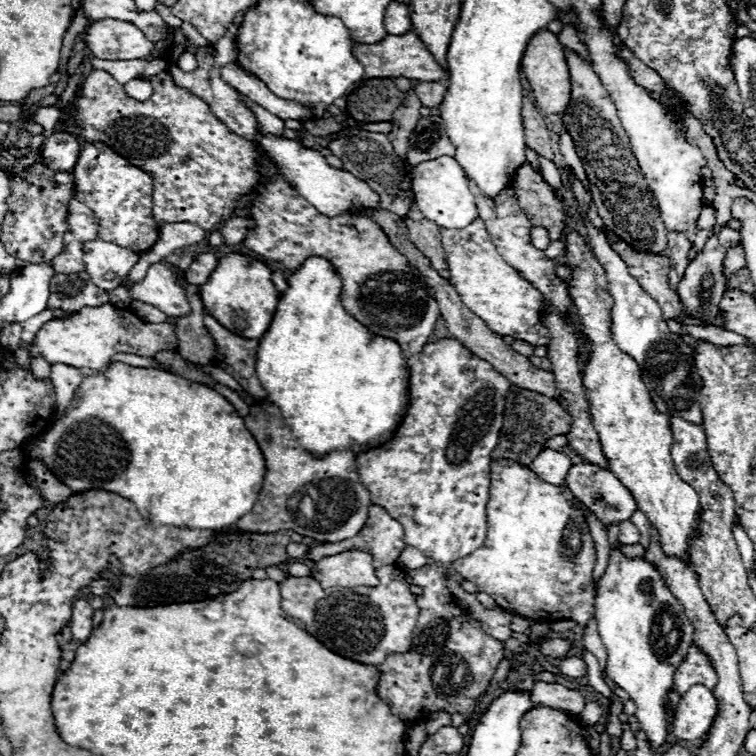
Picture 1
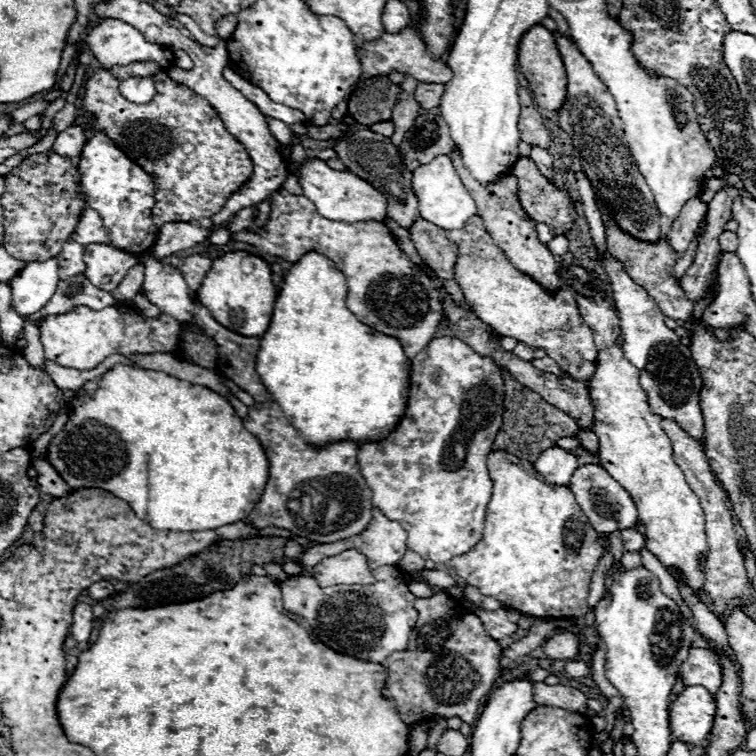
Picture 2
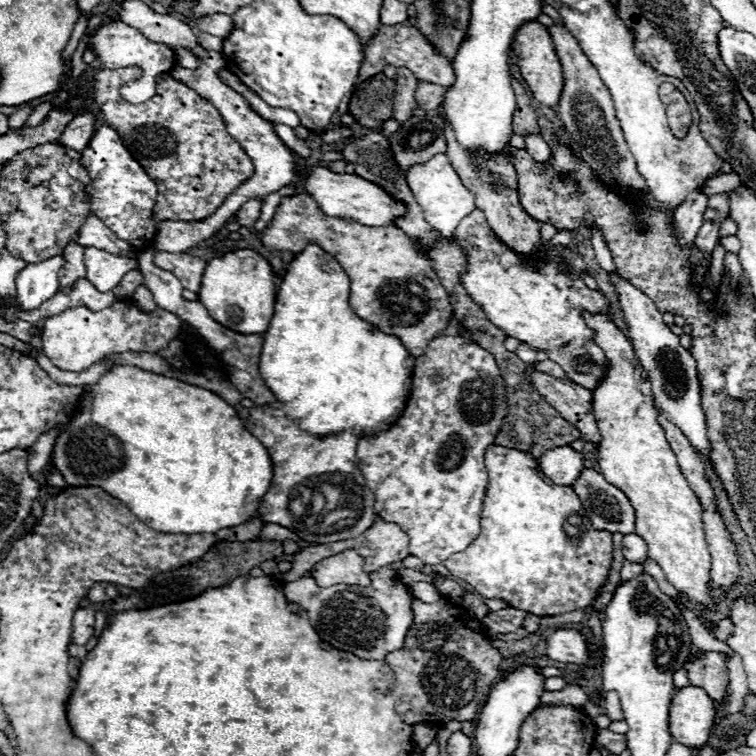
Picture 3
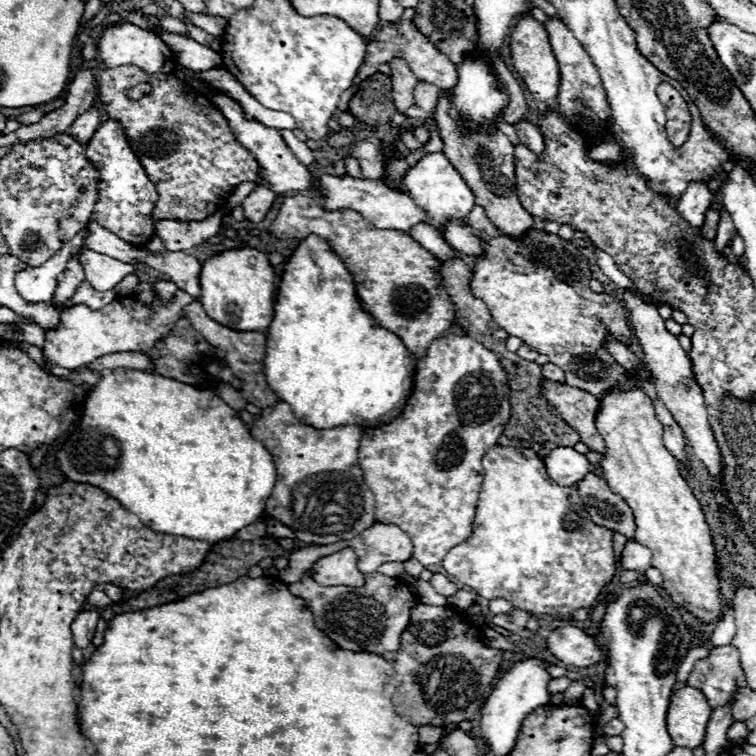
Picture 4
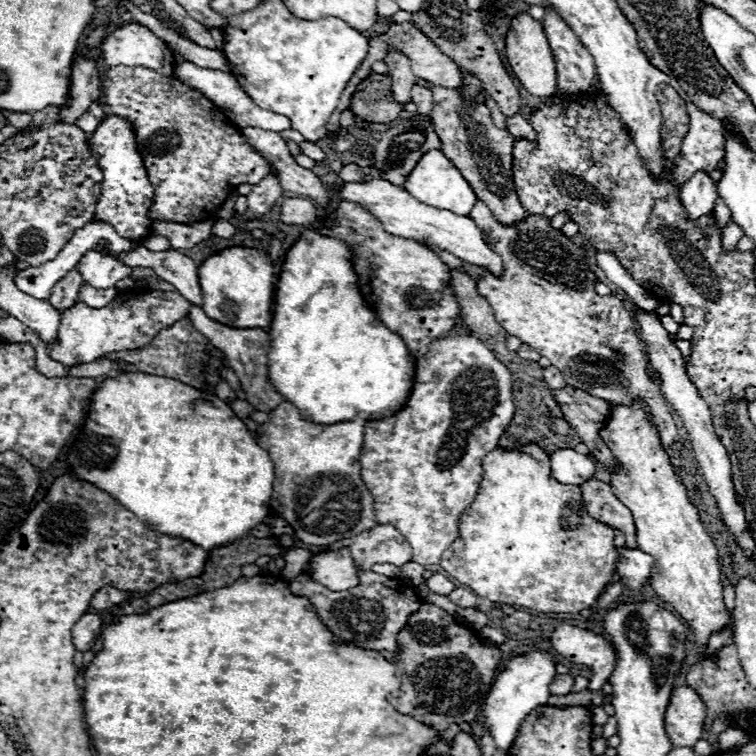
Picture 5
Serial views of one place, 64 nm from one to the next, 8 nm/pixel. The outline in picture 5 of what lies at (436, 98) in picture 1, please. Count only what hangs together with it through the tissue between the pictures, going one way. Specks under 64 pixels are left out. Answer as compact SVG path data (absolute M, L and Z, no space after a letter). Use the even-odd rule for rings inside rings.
M412 86L410 96L412 96L412 102L418 106L420 114L430 114L430 110L432 110L432 94L430 94L430 90L426 90L422 86Z

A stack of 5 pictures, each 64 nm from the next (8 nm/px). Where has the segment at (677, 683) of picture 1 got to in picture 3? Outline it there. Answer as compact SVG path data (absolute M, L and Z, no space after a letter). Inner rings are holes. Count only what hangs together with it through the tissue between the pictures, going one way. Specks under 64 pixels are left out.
M704 652L704 656L686 664L692 686L704 688L714 702L722 702L728 690L728 668L722 652Z

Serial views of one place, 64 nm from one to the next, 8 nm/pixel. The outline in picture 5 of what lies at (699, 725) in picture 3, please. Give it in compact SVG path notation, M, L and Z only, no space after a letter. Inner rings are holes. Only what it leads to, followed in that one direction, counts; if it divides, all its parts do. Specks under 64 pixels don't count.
M676 686L666 708L666 734L674 748L692 748L702 736L706 706L700 696L688 686Z

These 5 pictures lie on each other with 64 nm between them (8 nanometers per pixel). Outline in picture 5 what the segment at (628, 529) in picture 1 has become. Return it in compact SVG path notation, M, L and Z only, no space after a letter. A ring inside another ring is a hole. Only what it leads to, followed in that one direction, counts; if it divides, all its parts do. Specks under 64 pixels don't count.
M624 548L618 556L616 562L616 574L624 582L624 590L630 600L638 598L642 594L644 584L650 580L650 570L652 570L654 558L642 550L628 550Z

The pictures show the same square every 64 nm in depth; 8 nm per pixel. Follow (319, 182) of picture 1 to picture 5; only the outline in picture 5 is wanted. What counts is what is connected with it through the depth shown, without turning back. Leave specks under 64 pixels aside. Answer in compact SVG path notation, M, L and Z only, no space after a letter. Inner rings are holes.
M378 178L364 182L364 184L348 182L336 194L342 196L342 200L352 200L352 202L364 204L376 218L380 218L384 230L394 236L408 238L408 240L420 242L424 246L436 246L440 250L448 250L450 254L454 254L456 258L464 260L468 264L488 268L494 276L502 276L502 258L498 258L498 254L486 244L482 230L468 216L450 214L446 210L436 210L424 202L416 202L416 198L412 198L404 188L398 188L398 186L394 186L386 180L378 180Z

